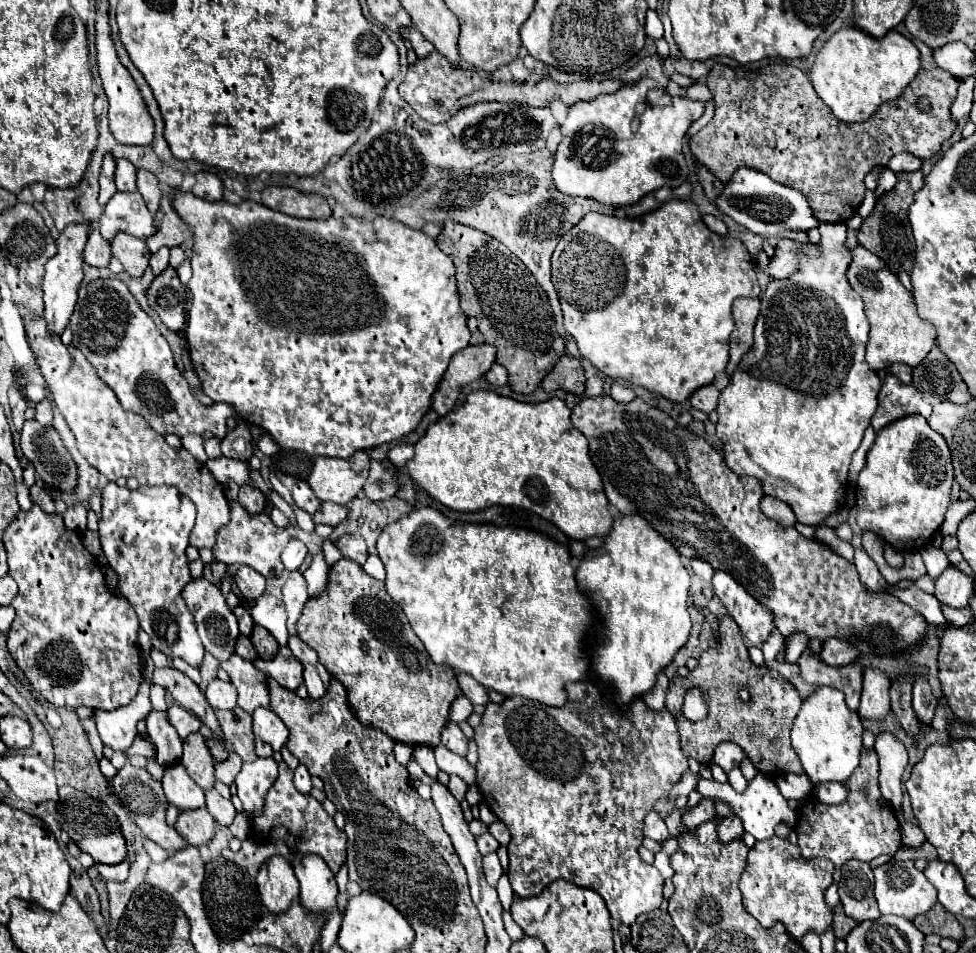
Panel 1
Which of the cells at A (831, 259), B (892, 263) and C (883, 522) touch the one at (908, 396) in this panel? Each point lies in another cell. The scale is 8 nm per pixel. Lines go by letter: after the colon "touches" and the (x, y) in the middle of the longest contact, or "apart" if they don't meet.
A: touches (877, 403)
B: apart
C: touches (902, 417)

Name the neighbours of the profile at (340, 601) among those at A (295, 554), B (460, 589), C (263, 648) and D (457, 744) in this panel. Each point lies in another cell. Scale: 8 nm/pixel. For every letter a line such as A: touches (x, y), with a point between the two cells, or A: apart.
A: apart
B: touches (414, 631)
C: apart
D: touches (441, 731)

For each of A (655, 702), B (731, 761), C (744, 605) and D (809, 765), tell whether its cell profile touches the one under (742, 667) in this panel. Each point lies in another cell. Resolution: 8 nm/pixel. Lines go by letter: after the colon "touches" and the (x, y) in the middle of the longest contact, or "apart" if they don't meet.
A: touches (666, 695)
B: touches (727, 741)
C: touches (739, 628)
D: touches (790, 739)

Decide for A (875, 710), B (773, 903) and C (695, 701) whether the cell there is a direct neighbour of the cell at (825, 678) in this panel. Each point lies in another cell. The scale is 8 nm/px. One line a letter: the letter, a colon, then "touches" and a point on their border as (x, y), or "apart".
A: touches (862, 690)
B: apart
C: apart

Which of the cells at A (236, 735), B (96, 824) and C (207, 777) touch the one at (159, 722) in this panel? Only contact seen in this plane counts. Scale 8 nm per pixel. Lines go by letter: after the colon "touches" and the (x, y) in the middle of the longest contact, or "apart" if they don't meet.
A: apart
B: apart
C: touches (182, 751)

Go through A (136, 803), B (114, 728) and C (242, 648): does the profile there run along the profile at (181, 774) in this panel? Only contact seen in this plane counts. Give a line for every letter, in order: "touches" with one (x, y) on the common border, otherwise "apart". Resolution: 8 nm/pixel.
A: touches (163, 793)
B: apart
C: apart

